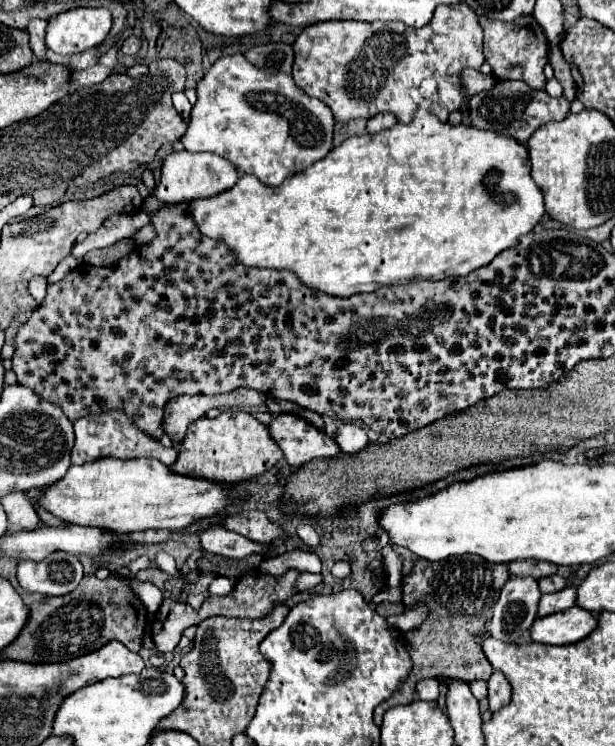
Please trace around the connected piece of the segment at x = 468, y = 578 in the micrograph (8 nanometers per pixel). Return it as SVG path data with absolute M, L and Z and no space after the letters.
M462 555L462 557L450 557L446 561L428 563L422 559L414 561L414 569L410 575L402 579L402 603L414 605L424 603L428 607L428 617L422 621L422 625L416 631L408 631L406 637L406 649L412 659L412 669L402 681L402 685L396 689L394 697L380 703L374 709L374 723L382 723L382 715L386 709L410 703L414 701L414 683L426 677L434 679L460 679L466 683L472 681L488 681L492 675L492 665L486 659L482 645L474 635L490 637L486 631L486 621L492 617L492 607L498 601L500 587L510 577L506 565L488 563L486 559L478 555Z

